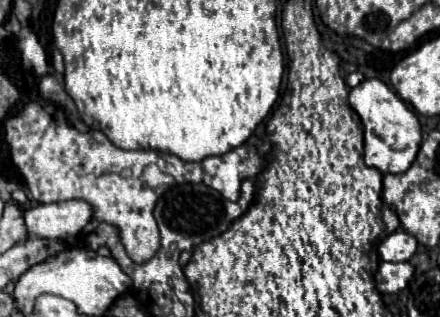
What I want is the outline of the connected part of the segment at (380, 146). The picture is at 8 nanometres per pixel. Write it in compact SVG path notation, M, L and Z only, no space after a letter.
M368 79L350 89L350 105L364 125L364 161L382 173L404 173L416 159L422 143L422 129L416 113L380 79Z

